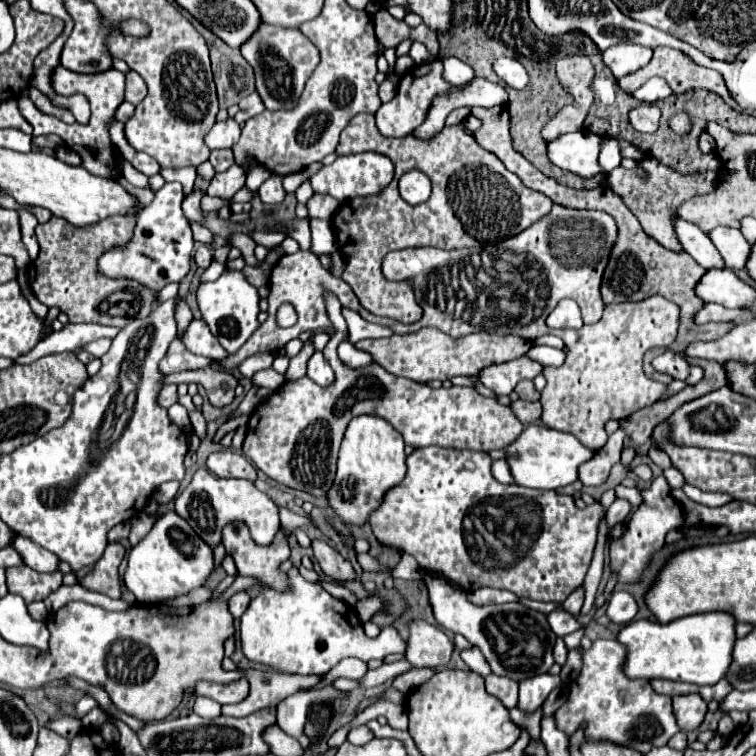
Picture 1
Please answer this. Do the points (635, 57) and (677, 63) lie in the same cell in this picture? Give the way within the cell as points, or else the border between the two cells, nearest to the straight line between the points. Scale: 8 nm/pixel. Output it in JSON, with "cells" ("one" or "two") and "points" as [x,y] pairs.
{"cells":"two","points":[[616,79],[622,78],[631,72],[636,72],[649,64],[653,57],[654,49]]}

